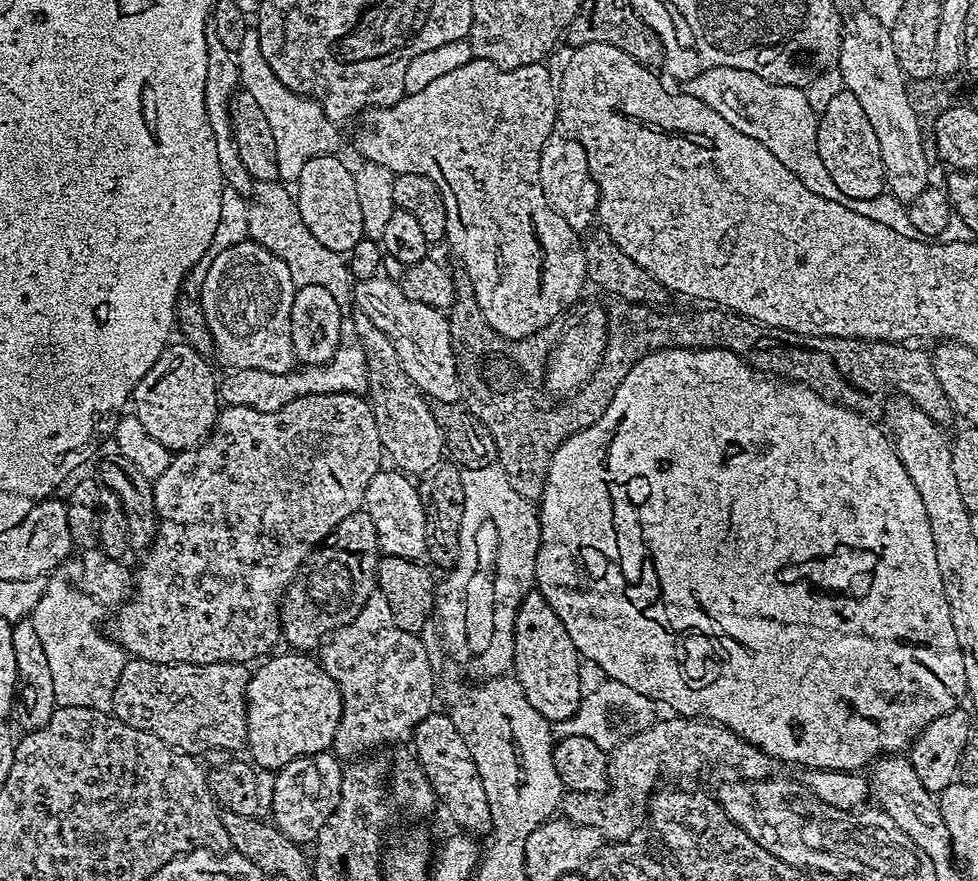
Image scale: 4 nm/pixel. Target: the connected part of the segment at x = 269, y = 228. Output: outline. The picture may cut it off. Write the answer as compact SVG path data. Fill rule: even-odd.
M258 180L251 185L251 192L247 220L249 237L286 262L297 287L326 286L341 306L350 304L354 280L345 257L341 253L330 250L314 237L310 228L304 224L293 191L278 180Z

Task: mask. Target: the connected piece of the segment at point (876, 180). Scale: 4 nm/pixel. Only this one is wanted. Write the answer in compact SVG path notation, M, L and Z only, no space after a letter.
M842 91L826 106L826 110L819 113L816 126L816 141L818 142L818 154L834 182L838 186L841 197L856 196L860 200L869 200L881 195L885 191L884 167L882 166L882 154L878 150L878 137L874 135L874 126L870 126L870 118L866 118L866 110L862 110L858 98L850 91Z

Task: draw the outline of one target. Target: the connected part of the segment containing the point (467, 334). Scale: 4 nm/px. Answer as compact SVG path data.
M456 266L451 269L451 274L456 296L452 299L447 318L463 392L462 403L470 414L474 414L474 418L481 420L490 430L496 447L496 460L511 478L511 485L527 500L539 501L558 443L556 432L564 438L573 430L589 428L606 410L606 406L610 406L622 378L630 374L640 359L662 348L676 348L676 320L672 320L672 310L657 310L652 306L609 299L609 304L606 304L608 337L604 356L587 384L577 391L574 414L537 415L532 405L532 392L540 380L546 340L538 334L517 340L498 334L494 326L486 322L478 306L478 298L474 298L466 270Z

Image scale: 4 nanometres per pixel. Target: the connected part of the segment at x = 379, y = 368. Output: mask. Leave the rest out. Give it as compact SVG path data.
M357 315L356 332L359 343L364 346L368 359L367 399L372 405L372 413L376 416L376 425L380 431L380 443L397 469L405 474L420 472L427 474L441 463L445 455L444 435L432 413L429 397L420 391L412 381L410 374L402 366L398 358L398 350L394 350L394 342L382 331L370 317Z

